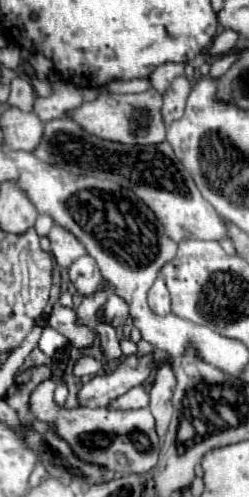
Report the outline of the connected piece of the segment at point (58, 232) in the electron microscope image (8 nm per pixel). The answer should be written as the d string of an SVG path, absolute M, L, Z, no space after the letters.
M53 226L47 238L51 242L51 254L61 268L69 268L79 256L85 254L81 242L77 242L77 238L73 238L73 234L69 234L67 230L61 230L61 226Z

